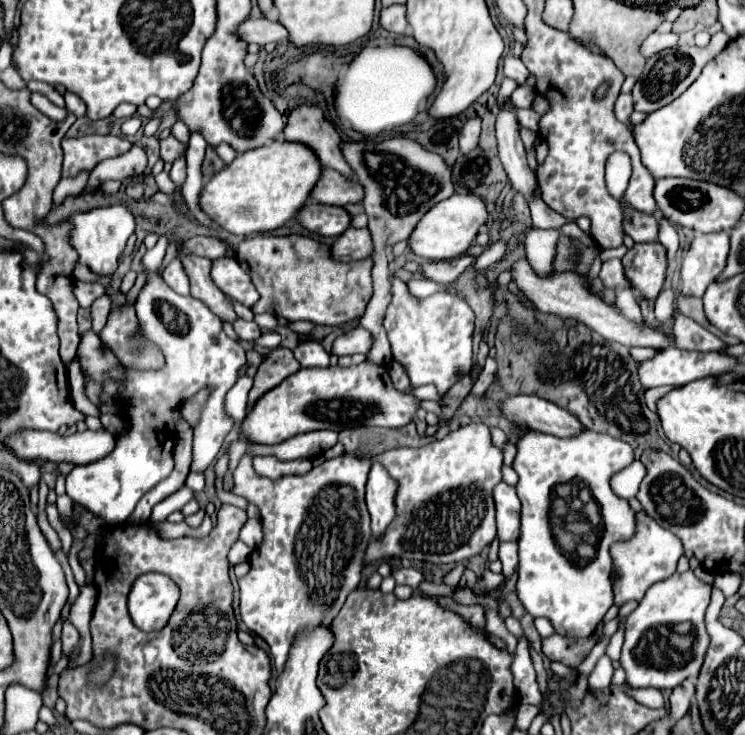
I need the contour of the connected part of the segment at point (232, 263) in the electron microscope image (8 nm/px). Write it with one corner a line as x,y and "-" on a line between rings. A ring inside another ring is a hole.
217,258
213,262
211,276
215,284
233,300
241,302
243,306
253,306
259,300
259,292
255,290
251,278
243,268
239,266
237,260
233,258

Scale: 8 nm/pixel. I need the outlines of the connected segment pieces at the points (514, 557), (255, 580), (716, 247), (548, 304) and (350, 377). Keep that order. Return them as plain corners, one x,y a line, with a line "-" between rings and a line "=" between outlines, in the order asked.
505,542
499,546
499,560
503,564
503,574
511,578
519,564
519,554
517,554
517,542
=
343,454
339,458
325,460
303,476
285,476
279,480
255,476
255,470
251,468
251,456
243,456
239,468
233,472
231,492
259,506
265,534
263,544
251,554
249,574
239,578
241,618
251,632
269,644
277,674
283,672
297,634
301,630
313,630
331,624
341,610
347,594
361,582
361,570
365,568
365,550
373,540
371,518
365,506
365,484
369,470
371,462
367,458
=
729,232
697,234
685,252
681,266
681,292
685,296
703,296
707,286
723,272
729,252
=
519,258
511,266
511,278
519,290
519,294
533,306
535,310
557,314
561,318
577,320
581,324
587,324
591,330
599,332
605,340
615,340
623,346
653,346
653,348
667,348
673,344
673,336
663,334
657,328
649,328
647,324
633,324
629,322
615,306
607,304
605,300
599,300
599,296
591,296
587,292
587,284
579,284
577,276
571,276
571,272
561,272
559,276
551,276
551,280
539,280
535,272
531,272
531,266
527,266
525,258
=
361,362
341,368
301,368
281,384
265,392
247,410
239,428
239,438
251,444
279,444
291,436
311,430
345,430
357,426
401,428
413,422
419,400
393,388
389,372
383,366

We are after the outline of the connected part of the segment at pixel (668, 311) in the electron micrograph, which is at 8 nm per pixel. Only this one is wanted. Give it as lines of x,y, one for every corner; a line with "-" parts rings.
665,288
659,298
655,300
655,318
661,326
665,326
671,320
673,314
673,302
675,302
675,292
671,288

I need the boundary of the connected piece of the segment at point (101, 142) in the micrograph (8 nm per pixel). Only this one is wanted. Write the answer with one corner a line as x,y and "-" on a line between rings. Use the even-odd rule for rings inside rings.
83,136
63,138
63,178
73,178
83,170
93,170
101,160
115,158
131,150
131,142
123,136

